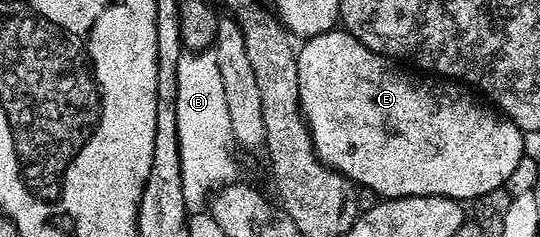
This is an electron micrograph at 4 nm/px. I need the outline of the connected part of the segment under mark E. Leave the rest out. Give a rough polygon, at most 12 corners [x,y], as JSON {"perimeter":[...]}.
{"perimeter":[[344,29],[297,48],[319,159],[378,197],[478,199],[523,131]]}

